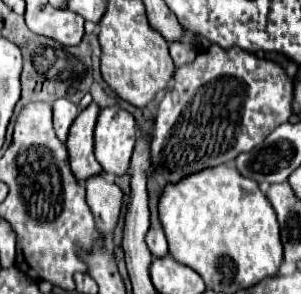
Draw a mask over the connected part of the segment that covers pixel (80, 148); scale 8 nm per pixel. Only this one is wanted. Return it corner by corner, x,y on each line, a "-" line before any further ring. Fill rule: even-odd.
90,103
74,121
68,135
68,155
70,155
70,169
74,177
84,183
94,175
102,173
100,163
94,157
94,125
98,117
100,107
96,103

